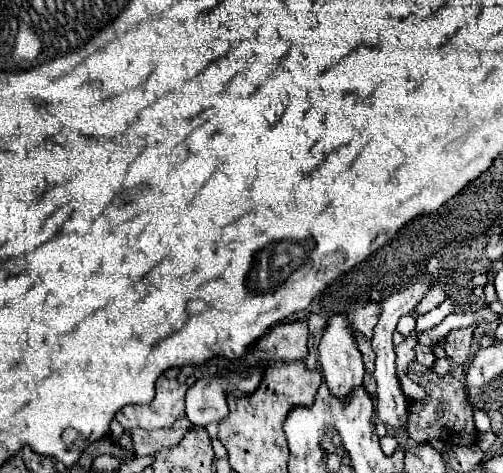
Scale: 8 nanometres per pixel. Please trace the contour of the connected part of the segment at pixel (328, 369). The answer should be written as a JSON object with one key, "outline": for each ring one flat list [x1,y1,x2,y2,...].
{"outline":[[333,316,323,332,323,338,319,342,319,364,323,372,323,380,333,396,339,400,345,400,349,392,353,392,357,386,363,384,365,368,361,360,361,352,353,344,353,328,345,316]]}

